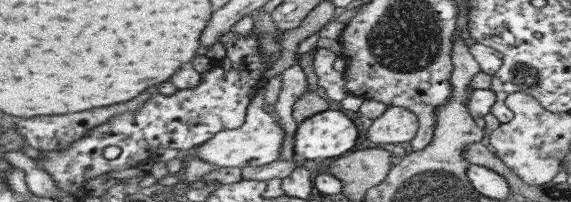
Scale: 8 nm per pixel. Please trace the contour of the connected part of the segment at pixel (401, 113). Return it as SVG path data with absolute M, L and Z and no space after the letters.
M388 106L381 117L372 120L368 127L367 138L378 143L412 142L419 131L418 114L411 109L399 106Z

